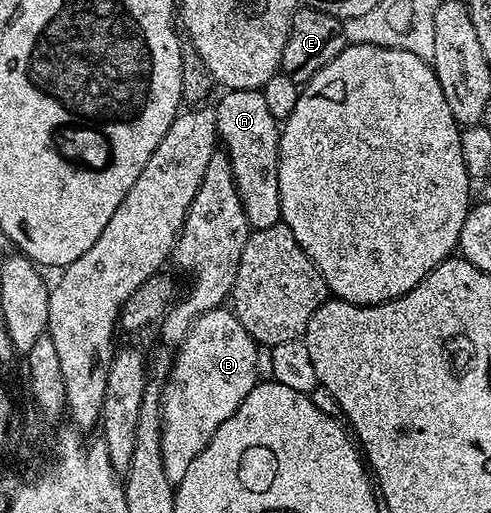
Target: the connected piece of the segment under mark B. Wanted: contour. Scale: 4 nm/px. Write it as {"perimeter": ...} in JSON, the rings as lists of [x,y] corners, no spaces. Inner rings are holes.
{"perimeter":[[[225,306],[204,313],[190,326],[190,333],[177,348],[172,359],[170,374],[162,388],[162,456],[164,469],[168,473],[168,481],[178,484],[192,461],[212,441],[216,429],[240,409],[244,397],[252,393],[254,384],[259,382],[257,375],[257,351],[259,344],[240,325],[233,310]]]}

